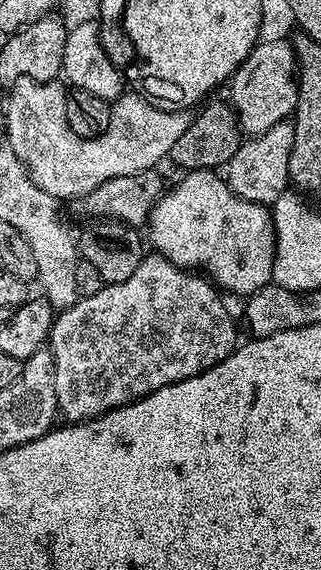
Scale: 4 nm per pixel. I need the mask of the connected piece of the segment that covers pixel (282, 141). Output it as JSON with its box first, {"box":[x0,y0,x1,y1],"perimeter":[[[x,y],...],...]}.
{"box":[225,120,295,204],"perimeter":[[[288,120],[273,124],[269,132],[261,132],[240,141],[237,152],[227,162],[225,181],[228,188],[237,196],[250,202],[272,204],[289,190],[289,152],[293,152],[295,123]]]}

